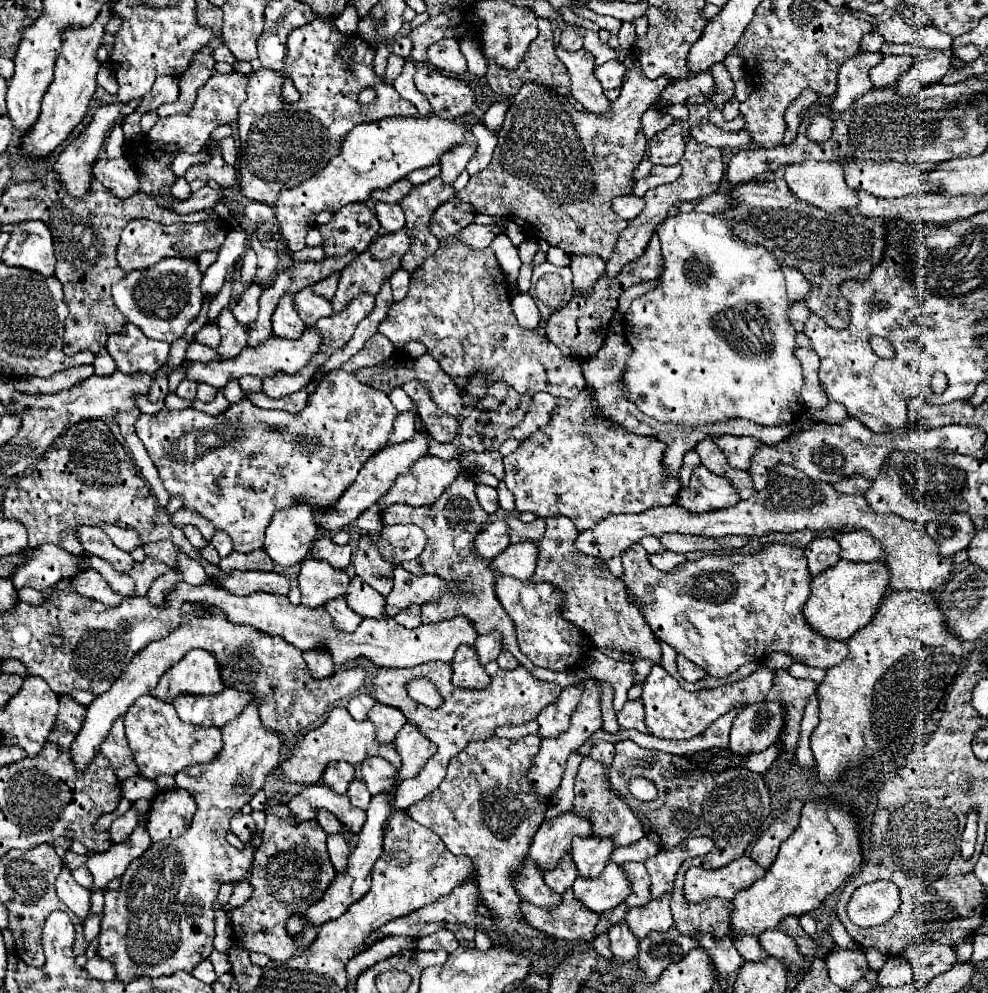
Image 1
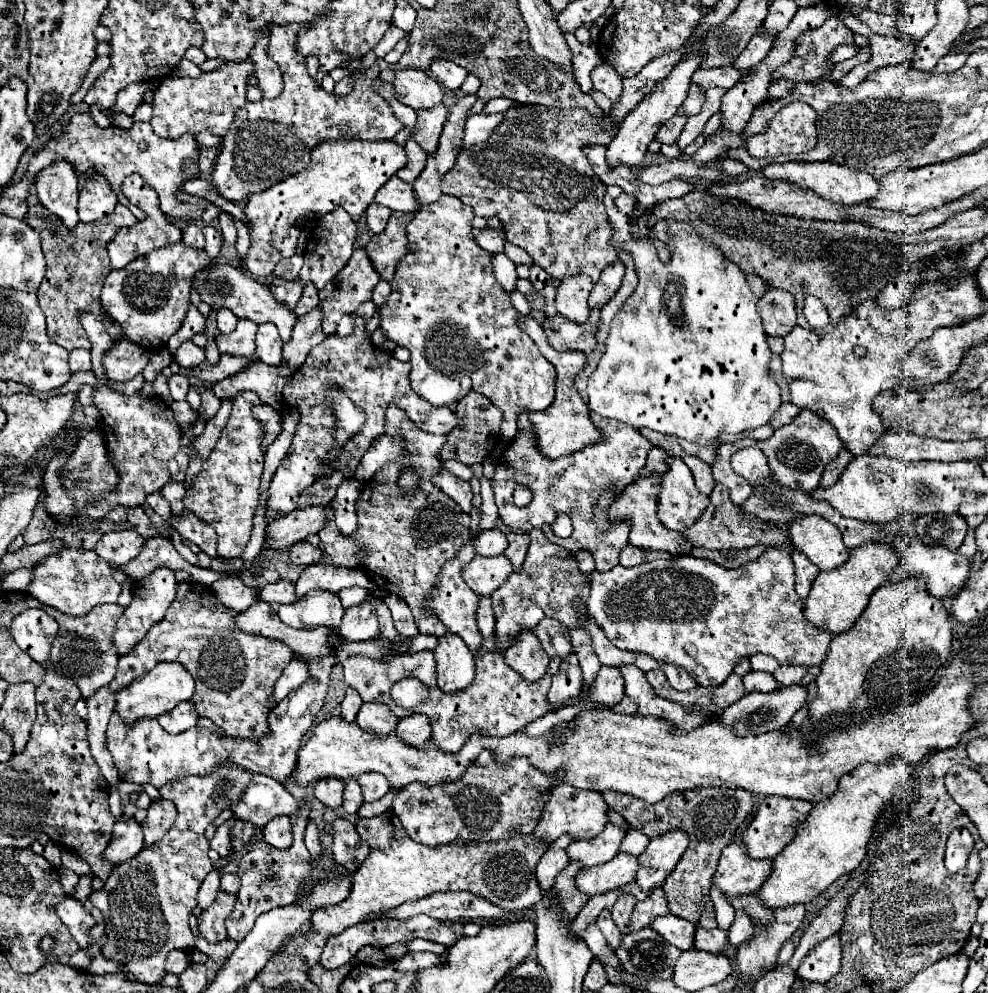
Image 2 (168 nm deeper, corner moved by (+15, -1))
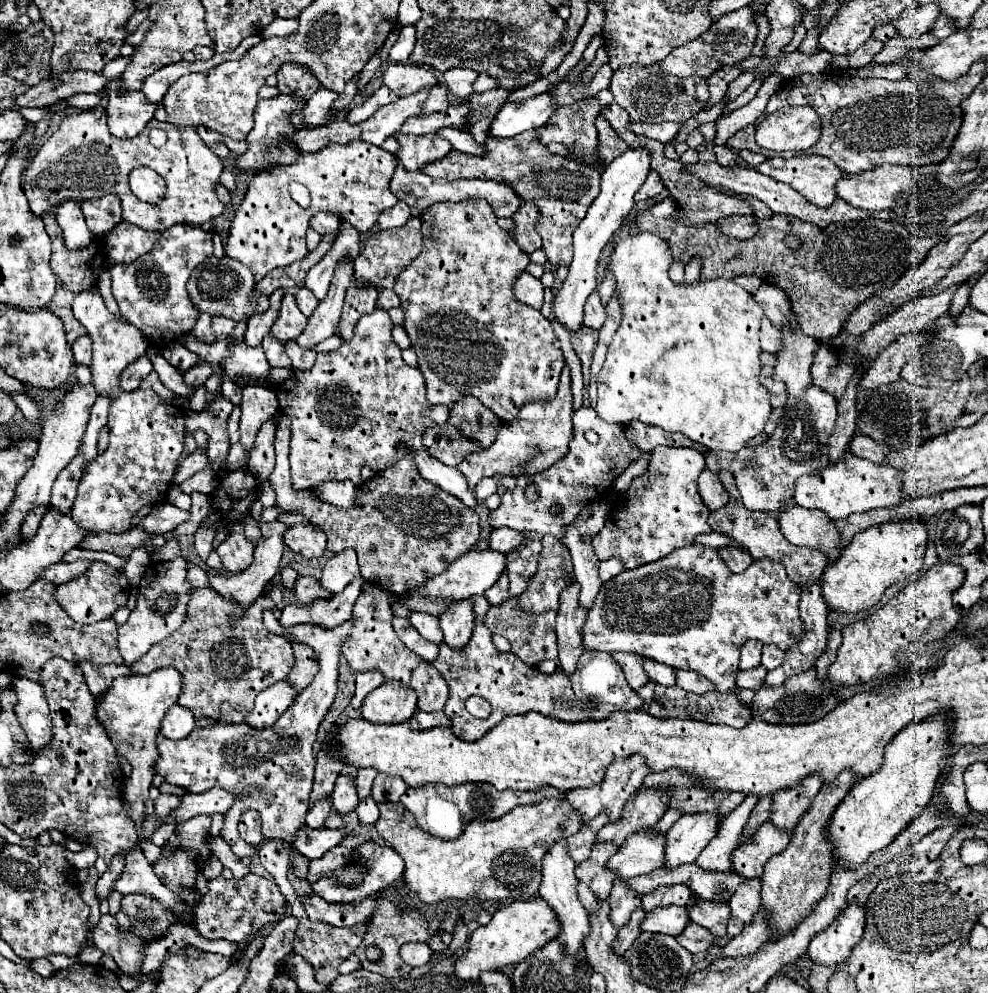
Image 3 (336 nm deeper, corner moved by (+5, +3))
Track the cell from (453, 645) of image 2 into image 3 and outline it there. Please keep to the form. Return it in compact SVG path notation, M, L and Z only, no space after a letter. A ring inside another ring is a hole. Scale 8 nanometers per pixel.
M470 599L454 603L446 615L440 615L440 629L444 633L444 643L450 649L462 651L468 645L474 629L474 613L470 607Z

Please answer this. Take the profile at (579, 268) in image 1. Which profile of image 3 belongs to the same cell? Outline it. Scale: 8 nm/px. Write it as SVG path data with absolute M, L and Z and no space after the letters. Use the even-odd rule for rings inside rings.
M594 291L594 293L588 297L586 305L584 305L584 325L586 325L586 327L592 327L592 329L600 329L602 323L604 323L604 319L606 319L604 305L602 305L602 301L600 301L598 291Z

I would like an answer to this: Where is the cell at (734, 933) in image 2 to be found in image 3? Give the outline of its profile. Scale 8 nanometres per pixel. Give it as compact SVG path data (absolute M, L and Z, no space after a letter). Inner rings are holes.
M748 879L746 883L742 883L728 905L734 917L738 917L746 925L752 923L752 919L760 911L760 879Z

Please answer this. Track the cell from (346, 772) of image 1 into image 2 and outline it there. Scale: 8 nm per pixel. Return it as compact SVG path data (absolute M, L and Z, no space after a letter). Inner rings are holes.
M320 779L314 787L316 799L330 809L338 809L342 805L342 791L344 783L340 779Z

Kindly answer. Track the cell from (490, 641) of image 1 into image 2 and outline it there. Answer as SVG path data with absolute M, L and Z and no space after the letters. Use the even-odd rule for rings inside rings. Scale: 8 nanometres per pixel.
M490 597L480 599L476 619L478 619L478 627L480 627L482 637L484 639L492 637L494 635L494 611L492 611L492 599Z

